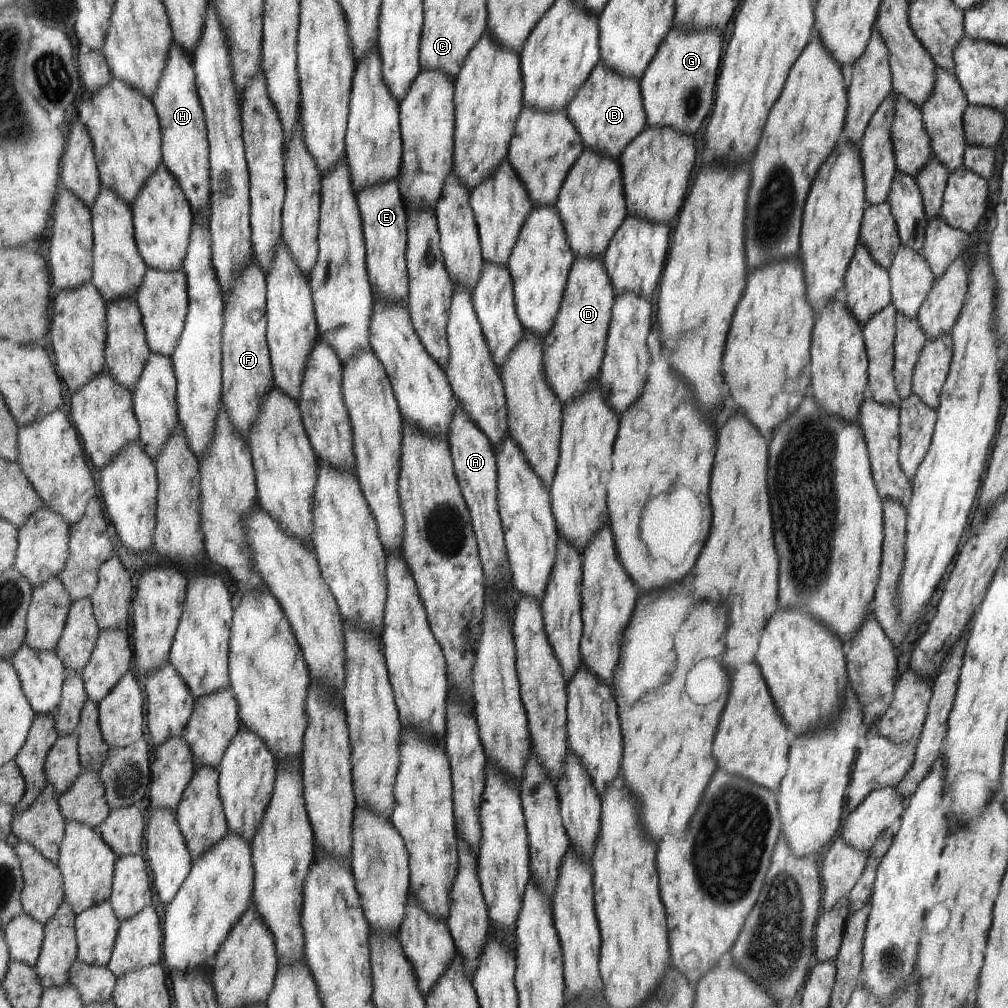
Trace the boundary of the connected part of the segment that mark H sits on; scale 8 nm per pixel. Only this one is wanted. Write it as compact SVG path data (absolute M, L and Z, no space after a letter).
M177 40L171 42L171 51L167 56L167 69L159 82L157 92L153 94L152 102L158 111L162 123L162 152L165 166L179 178L183 192L190 200L194 217L211 217L211 166L210 143L206 126L206 115L199 97L194 59L192 54L183 50Z

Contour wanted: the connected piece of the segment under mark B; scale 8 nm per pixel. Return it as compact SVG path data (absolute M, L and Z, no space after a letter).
M601 58L599 65L591 72L591 77L587 78L586 85L579 90L575 101L568 106L568 114L571 122L578 127L586 150L607 154L609 158L621 162L627 146L630 146L647 127L642 79L611 70L611 66L607 66L607 62L603 62Z

